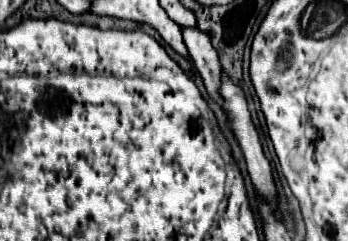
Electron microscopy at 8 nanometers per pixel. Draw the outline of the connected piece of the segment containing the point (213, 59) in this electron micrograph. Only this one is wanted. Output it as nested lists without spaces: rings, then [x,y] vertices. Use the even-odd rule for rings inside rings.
[[[182,28],[182,38],[184,44],[188,48],[190,58],[194,60],[196,70],[200,72],[208,94],[222,104],[222,98],[218,96],[218,84],[220,84],[220,72],[222,66],[218,62],[218,54],[210,44],[210,36],[206,36],[204,32],[200,32],[198,28]]]

